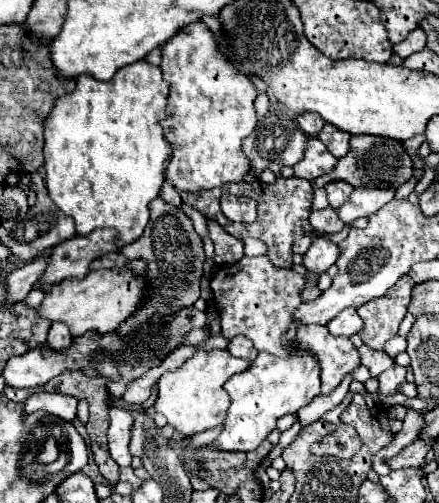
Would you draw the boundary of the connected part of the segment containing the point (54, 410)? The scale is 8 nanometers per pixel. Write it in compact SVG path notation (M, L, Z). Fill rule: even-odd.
M38 392L38 394L32 394L24 402L24 410L26 410L26 414L36 412L36 410L44 410L48 414L54 414L54 416L62 418L62 420L72 422L76 418L76 404L78 404L78 400L74 396Z

